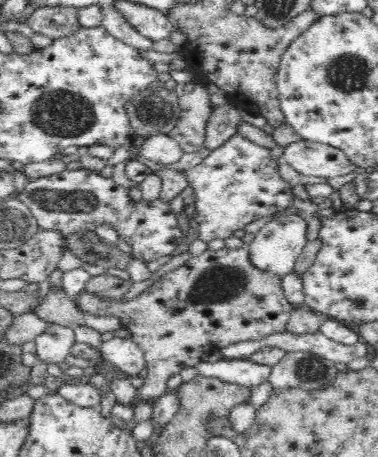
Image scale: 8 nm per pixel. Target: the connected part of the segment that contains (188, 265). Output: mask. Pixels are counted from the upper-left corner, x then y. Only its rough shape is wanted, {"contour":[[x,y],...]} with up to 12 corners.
{"contour":[[247,246],[191,257],[127,302],[86,290],[141,347],[138,400],[205,352],[287,331]]}

